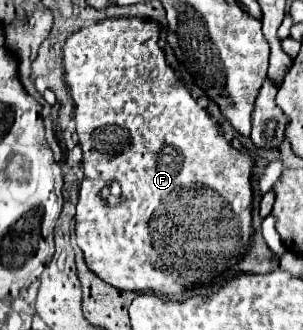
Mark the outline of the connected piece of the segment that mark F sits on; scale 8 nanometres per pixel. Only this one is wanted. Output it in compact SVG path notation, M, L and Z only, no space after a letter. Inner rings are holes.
M114 18L104 20L94 26L88 26L80 32L74 32L68 42L64 44L64 68L66 68L66 84L70 90L72 100L76 102L76 114L74 114L74 132L78 136L78 144L82 148L82 170L84 180L80 184L80 196L78 196L78 208L76 208L76 240L80 250L84 252L84 260L88 268L108 282L110 286L118 290L134 290L144 292L152 290L158 296L164 298L176 298L176 288L190 286L194 282L210 282L218 274L218 258L236 258L240 260L246 252L246 246L252 238L252 188L250 188L250 174L254 168L254 162L250 156L240 154L234 150L226 138L220 134L216 122L208 116L204 108L196 104L196 100L190 96L190 92L184 86L174 86L178 76L168 66L164 52L158 44L160 36L160 24L140 20L140 18ZM112 182L118 182L122 186L122 198L116 206L108 206L108 202L102 198L102 188L110 186Z

